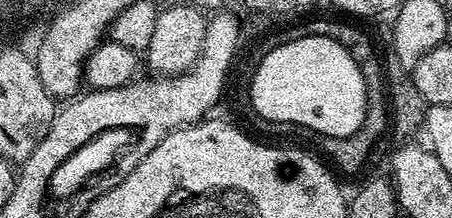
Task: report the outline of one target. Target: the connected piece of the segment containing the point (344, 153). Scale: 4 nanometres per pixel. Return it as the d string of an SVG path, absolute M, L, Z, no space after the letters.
M314 18L300 21L303 22L300 26L287 26L284 30L279 30L276 34L269 35L265 46L267 50L272 50L281 44L292 42L305 36L325 36L329 40L341 44L341 48L345 48L345 52L349 52L349 56L353 56L353 60L365 80L365 88L367 89L365 120L361 124L361 128L357 128L357 132L353 132L353 136L345 136L344 138L320 137L318 139L320 150L318 150L318 153L320 155L328 154L335 161L335 166L341 173L355 174L366 164L367 157L371 154L371 149L378 144L379 137L386 132L387 126L389 130L389 94L385 89L385 66L381 58L375 55L375 46L371 43L371 38L365 31L358 30L357 27L350 26L347 22L334 22L331 18Z

